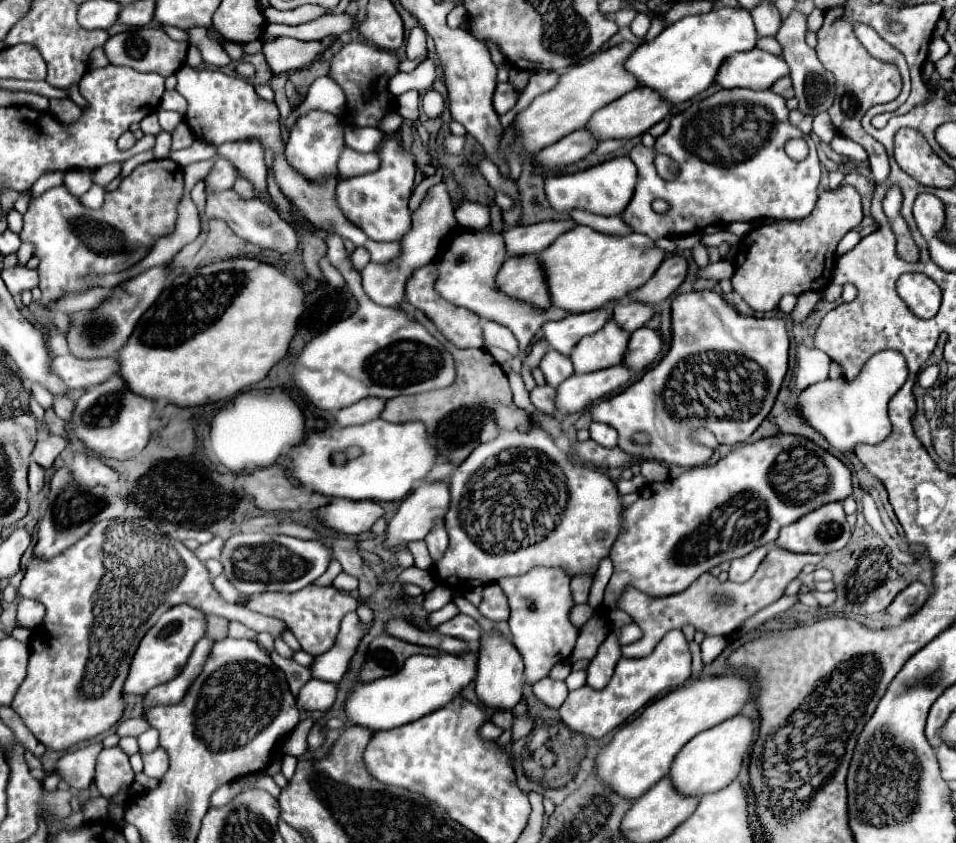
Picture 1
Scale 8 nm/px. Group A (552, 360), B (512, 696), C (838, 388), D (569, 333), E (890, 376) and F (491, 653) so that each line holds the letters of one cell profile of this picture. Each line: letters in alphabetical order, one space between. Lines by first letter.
A
B F
C E
D

